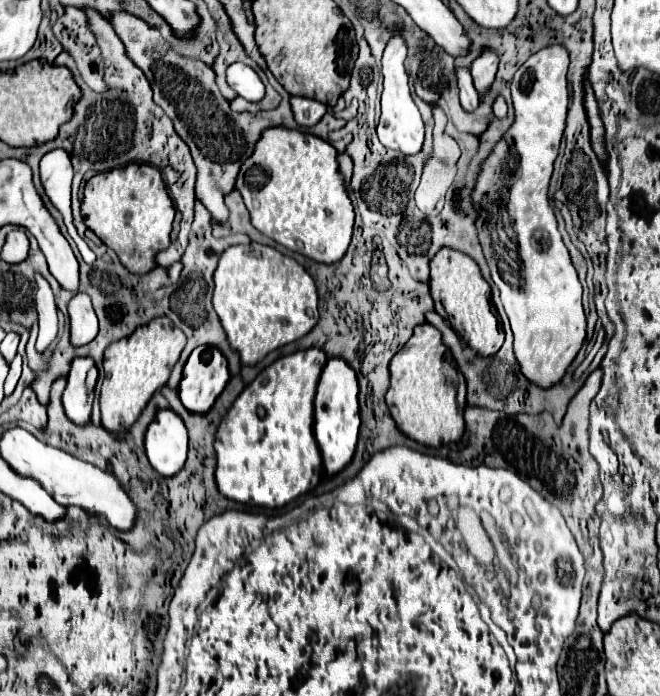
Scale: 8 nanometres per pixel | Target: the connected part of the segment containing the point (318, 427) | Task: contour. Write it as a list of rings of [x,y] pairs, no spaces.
[[[332,358],[322,370],[314,398],[314,438],[322,454],[324,472],[328,476],[338,474],[352,460],[358,440],[358,428],[360,428],[360,408],[358,408],[356,374],[344,360]]]

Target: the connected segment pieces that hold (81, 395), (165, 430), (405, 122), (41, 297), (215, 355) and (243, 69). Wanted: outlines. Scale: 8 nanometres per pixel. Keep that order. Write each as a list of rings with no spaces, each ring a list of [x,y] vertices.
[[[74,358],[70,362],[70,372],[66,376],[66,390],[62,394],[62,406],[70,422],[78,426],[90,424],[92,414],[92,394],[86,390],[86,372],[94,366],[92,358]]]
[[[170,408],[160,410],[146,430],[146,456],[150,466],[162,476],[174,476],[186,462],[186,426]]]
[[[394,36],[392,42],[384,50],[382,58],[382,74],[384,74],[384,92],[382,92],[382,116],[378,124],[378,138],[386,148],[398,150],[402,154],[416,154],[422,150],[424,144],[424,122],[420,118],[418,106],[412,100],[410,86],[408,86],[408,74],[404,70],[404,58],[406,58],[406,44],[400,36]]]
[[[40,272],[34,274],[36,280],[36,310],[38,310],[38,322],[40,322],[40,334],[36,348],[38,352],[44,352],[46,346],[56,338],[58,334],[58,316],[56,316],[56,304],[54,304],[54,294],[50,284],[42,278]]]
[[[214,348],[210,354],[210,362],[204,362],[200,356],[192,356],[190,360],[194,360],[194,364],[190,364],[190,368],[186,364],[178,386],[180,402],[194,414],[208,412],[230,378],[226,358],[220,354],[220,350]]]
[[[234,62],[226,68],[226,82],[238,92],[240,98],[248,102],[258,102],[264,96],[264,84],[260,82],[258,74],[242,62]]]

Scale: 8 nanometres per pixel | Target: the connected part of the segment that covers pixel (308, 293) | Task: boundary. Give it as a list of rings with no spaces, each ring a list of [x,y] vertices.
[[[252,242],[250,246],[230,246],[224,250],[214,272],[214,284],[214,310],[220,316],[230,346],[240,354],[244,366],[254,366],[268,352],[300,340],[318,324],[318,292],[312,276],[294,258],[280,254],[270,246]]]

